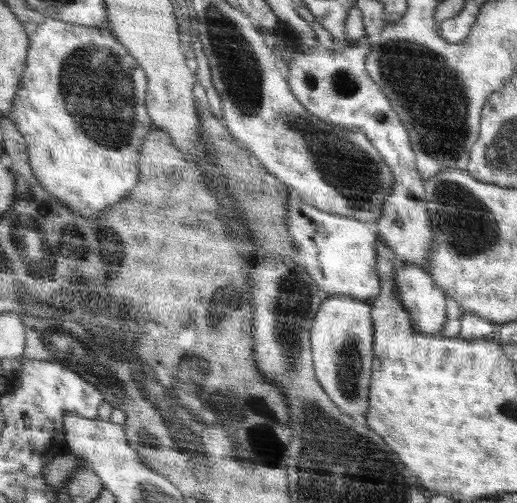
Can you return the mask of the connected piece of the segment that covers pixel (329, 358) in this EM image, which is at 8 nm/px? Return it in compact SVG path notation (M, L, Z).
M324 297L310 334L315 378L326 395L346 415L363 415L368 409L374 343L371 304L352 297Z

